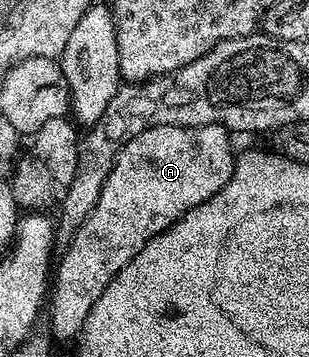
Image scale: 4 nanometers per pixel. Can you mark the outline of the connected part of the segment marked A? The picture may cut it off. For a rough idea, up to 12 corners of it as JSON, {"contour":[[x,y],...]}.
{"contour":[[222,124],[143,130],[62,251],[48,327],[76,337],[154,230],[229,181]]}

